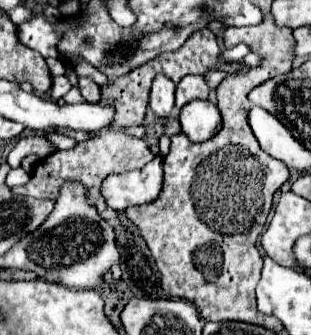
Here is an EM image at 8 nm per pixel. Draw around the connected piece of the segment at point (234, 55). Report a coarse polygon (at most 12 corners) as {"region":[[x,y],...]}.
{"region":[[247,45],[225,49],[219,59],[241,61],[247,53]]}

